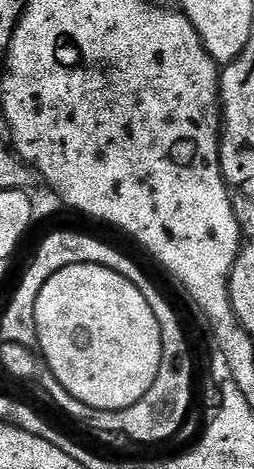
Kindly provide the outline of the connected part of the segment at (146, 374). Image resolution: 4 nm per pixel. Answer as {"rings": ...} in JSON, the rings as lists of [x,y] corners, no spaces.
{"rings":[[[86,263],[53,273],[37,297],[35,324],[46,370],[77,401],[93,409],[129,409],[157,378],[162,339],[154,309],[141,289],[109,269]]]}

